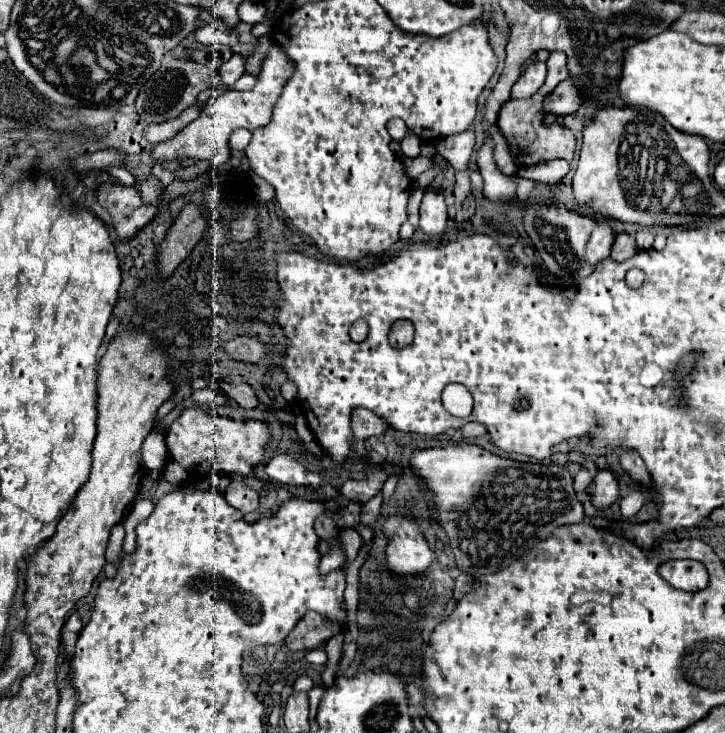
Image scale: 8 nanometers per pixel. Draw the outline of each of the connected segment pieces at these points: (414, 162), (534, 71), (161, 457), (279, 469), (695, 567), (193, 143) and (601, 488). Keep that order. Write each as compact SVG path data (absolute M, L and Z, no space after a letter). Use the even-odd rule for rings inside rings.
M429 143L421 145L421 155L415 157L415 159L405 159L403 157L403 165L405 165L405 171L411 179L417 179L423 171L427 171L429 167L433 167L433 157L435 157L435 147Z
M533 61L531 65L525 67L519 81L513 85L511 97L513 99L527 99L527 97L535 95L541 89L541 85L545 83L545 77L547 77L547 65L543 61Z
M151 431L149 437L143 441L141 453L143 453L143 463L145 463L147 469L161 469L161 467L165 467L167 447L165 447L165 441L163 441L161 433Z
M275 455L267 463L267 475L283 485L293 487L315 487L321 483L321 477L309 469L305 469L295 455Z
M669 560L659 567L659 575L675 589L699 591L707 587L707 571L702 563L694 560Z
M271 45L271 49L267 51L267 55L263 59L261 71L257 73L257 83L255 83L253 89L249 89L249 91L225 91L217 99L209 99L207 105L205 105L205 109L203 109L203 113L201 113L201 109L197 105L191 105L177 119L169 119L165 123L147 125L145 131L143 131L143 137L149 143L155 145L155 143L167 141L165 145L161 143L161 145L157 145L151 151L153 161L155 163L165 163L165 161L189 157L196 160L211 161L213 167L219 167L219 165L227 163L229 161L229 155L231 155L231 149L229 149L229 143L227 143L229 141L229 135L235 129L241 129L241 127L243 129L249 129L249 131L255 131L259 127L265 127L271 121L271 111L273 111L273 107L275 107L275 103L277 103L277 99L281 95L281 89L285 87L287 79L291 77L291 71L293 71L293 65L285 57L285 51L279 45Z
M599 471L593 479L593 485L589 487L591 503L597 509L609 507L619 497L619 483L611 471Z

